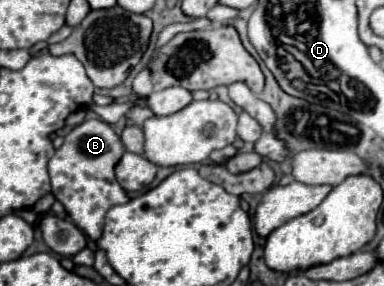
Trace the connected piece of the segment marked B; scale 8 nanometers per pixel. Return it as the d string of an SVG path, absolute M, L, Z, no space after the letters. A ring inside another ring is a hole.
M86 119L76 125L64 139L64 145L48 163L52 193L64 205L70 219L92 239L98 241L104 227L104 215L110 207L128 203L128 193L114 177L114 167L124 153L124 145L114 129L102 119Z

